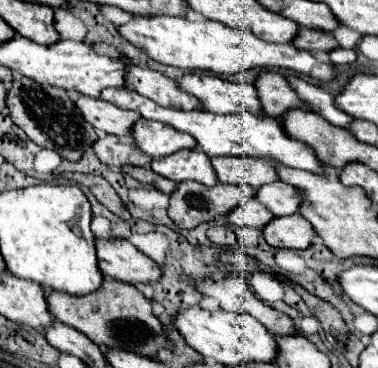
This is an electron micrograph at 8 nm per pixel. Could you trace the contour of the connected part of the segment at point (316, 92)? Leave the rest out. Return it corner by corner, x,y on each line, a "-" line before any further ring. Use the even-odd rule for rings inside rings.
287,77
289,83
293,85
293,89
297,91
297,95
301,99
305,99
305,103
319,113
321,117
325,117
329,123
337,125
337,127
349,127
349,123
353,123
353,117
349,117
347,113
343,113
339,107
335,107
335,97
327,91
323,91
321,87
315,87
299,77

